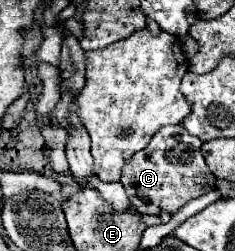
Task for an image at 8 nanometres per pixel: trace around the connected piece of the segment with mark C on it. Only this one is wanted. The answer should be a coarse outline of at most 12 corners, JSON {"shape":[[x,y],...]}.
{"shape":[[182,124],[158,130],[122,172],[132,206],[174,214],[214,190]]}

